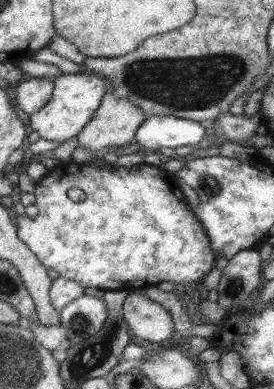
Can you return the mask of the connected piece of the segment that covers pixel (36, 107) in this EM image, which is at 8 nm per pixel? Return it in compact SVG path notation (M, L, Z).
M32 78L19 87L17 103L23 111L34 115L52 101L56 87L54 78Z

